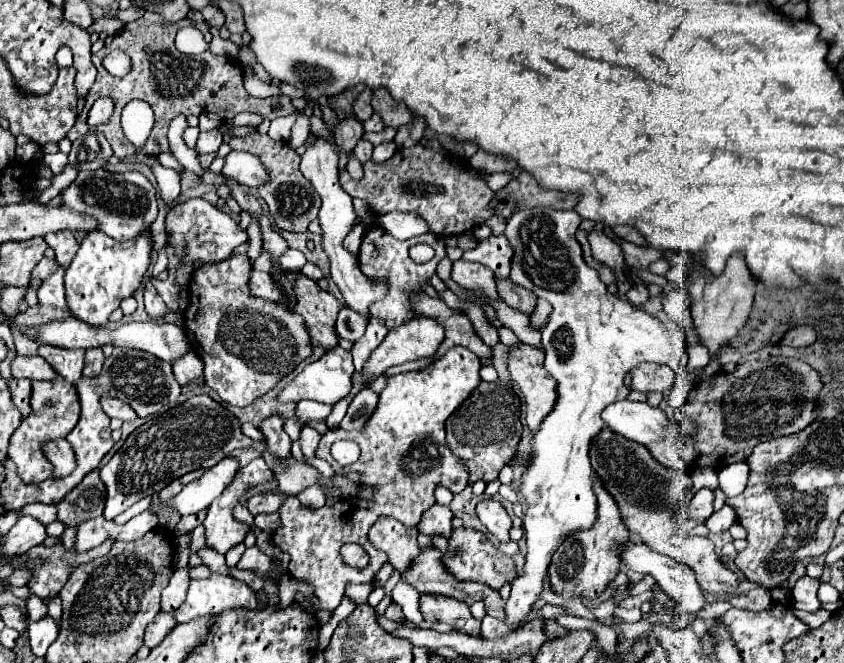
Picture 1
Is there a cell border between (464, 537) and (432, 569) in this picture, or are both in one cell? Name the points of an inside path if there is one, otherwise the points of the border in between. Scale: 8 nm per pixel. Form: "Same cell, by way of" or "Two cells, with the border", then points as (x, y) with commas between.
Two cells, with the border (442, 552), (441, 563), (445, 566), (445, 571), (448, 571), (449, 575), (453, 576), (453, 579), (461, 580), (463, 583), (482, 583), (491, 588)

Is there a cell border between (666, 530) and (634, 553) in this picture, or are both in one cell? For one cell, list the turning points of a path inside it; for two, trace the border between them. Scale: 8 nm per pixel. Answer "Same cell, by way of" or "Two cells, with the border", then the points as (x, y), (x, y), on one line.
Two cells, with the border (637, 540), (638, 542), (647, 544), (654, 552), (659, 552), (660, 554), (670, 556), (670, 558), (676, 560)

